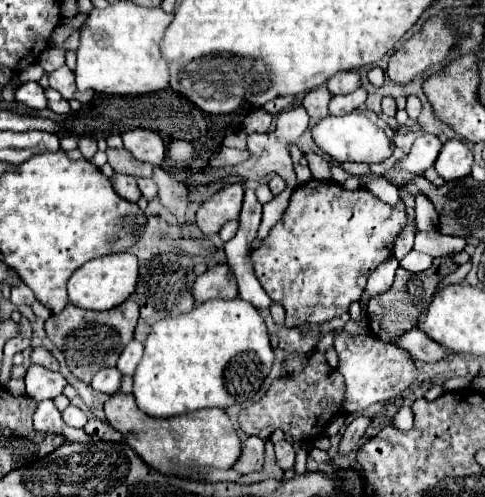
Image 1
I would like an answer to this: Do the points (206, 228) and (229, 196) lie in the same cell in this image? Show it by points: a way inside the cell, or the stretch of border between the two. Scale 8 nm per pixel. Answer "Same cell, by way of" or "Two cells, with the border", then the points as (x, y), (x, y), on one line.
Same cell, by way of (214, 210)

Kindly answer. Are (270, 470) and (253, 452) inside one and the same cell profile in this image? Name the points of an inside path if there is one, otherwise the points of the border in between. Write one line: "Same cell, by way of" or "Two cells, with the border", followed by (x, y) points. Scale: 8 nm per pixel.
Two cells, with the border (240, 475), (247, 475), (253, 472), (258, 472), (259, 470), (261, 470), (261, 468), (263, 468), (264, 447), (266, 446), (266, 441)

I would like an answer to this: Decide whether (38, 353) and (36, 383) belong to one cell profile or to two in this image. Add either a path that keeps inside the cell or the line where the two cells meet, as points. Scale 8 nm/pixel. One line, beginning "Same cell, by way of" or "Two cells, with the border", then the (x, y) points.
Two cells, with the border (32, 365), (44, 366), (49, 370), (60, 371)

